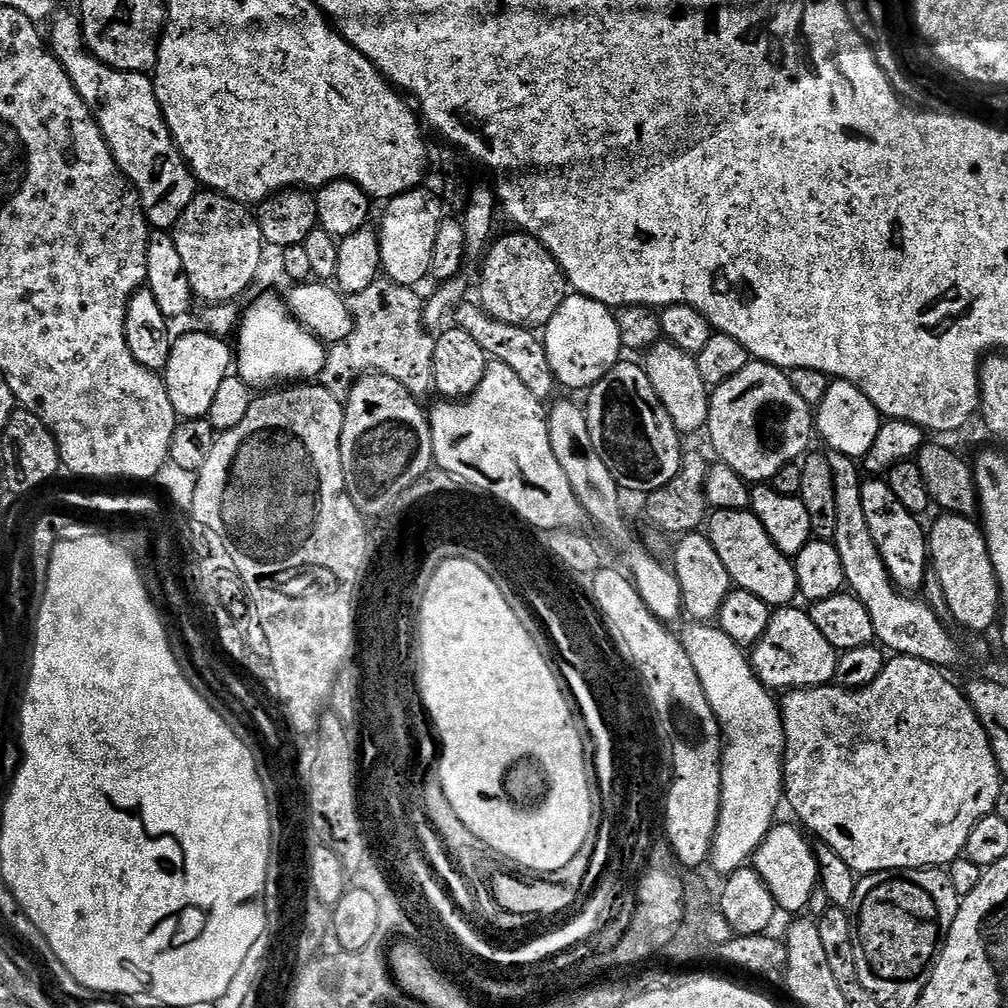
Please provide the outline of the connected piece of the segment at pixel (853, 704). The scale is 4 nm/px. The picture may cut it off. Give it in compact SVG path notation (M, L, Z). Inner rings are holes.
M896 654L885 663L882 674L878 674L878 678L870 682L868 688L793 688L785 691L784 700L782 696L779 701L780 717L784 723L784 794L787 807L789 804L796 811L795 819L813 837L816 835L815 839L819 843L830 846L830 850L840 855L846 866L850 866L858 874L894 872L905 868L939 869L941 866L947 866L953 860L961 859L966 842L970 838L970 830L974 830L978 821L984 816L993 815L1002 783L1000 767L996 765L996 755L986 730L968 705L967 695L961 689L959 692L944 676L947 675L932 664Z

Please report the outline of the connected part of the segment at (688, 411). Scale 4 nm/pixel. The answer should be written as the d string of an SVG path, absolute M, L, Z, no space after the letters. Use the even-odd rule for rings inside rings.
M663 339L643 353L642 367L646 378L650 378L650 386L654 386L654 394L658 394L662 406L666 406L666 414L670 414L679 432L688 434L699 428L701 431L707 425L710 389L706 382L702 382L702 373L698 371L694 356Z

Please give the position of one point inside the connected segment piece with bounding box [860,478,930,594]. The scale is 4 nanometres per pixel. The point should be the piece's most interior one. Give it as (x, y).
(902, 541)

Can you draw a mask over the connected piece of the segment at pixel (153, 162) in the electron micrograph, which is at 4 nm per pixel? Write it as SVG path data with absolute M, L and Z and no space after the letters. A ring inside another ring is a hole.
M57 15L51 26L50 51L74 82L76 93L91 110L117 166L139 194L149 225L156 230L175 229L186 206L196 197L198 181L164 121L153 77L143 72L119 72L97 60L85 45L79 15Z

